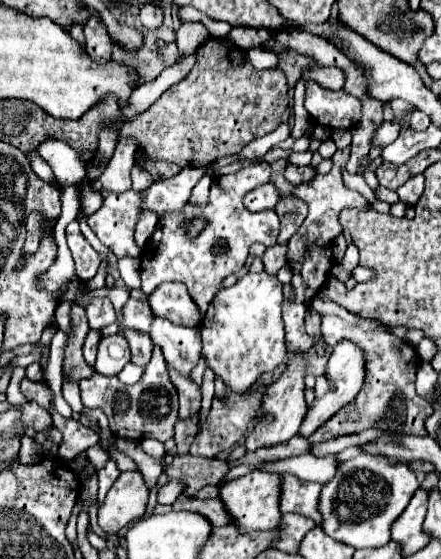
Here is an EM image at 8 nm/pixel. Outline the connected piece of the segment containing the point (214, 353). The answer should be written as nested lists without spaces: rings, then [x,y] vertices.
[[[248,273],[242,277],[234,287],[222,289],[208,311],[208,317],[202,323],[200,337],[202,337],[202,357],[206,359],[206,365],[214,371],[216,377],[220,377],[234,393],[246,393],[254,381],[266,373],[274,371],[278,365],[282,365],[286,357],[286,345],[284,345],[284,321],[282,321],[283,284],[278,281],[276,275],[268,273]]]

